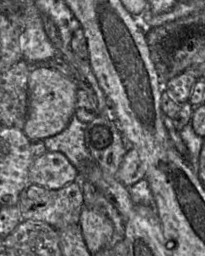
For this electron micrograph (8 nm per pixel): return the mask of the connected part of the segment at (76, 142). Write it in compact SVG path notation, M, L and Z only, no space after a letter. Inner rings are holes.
M73 115L64 130L43 140L47 151L63 153L79 174L86 174L86 166L94 159L85 144L86 127L87 123Z

